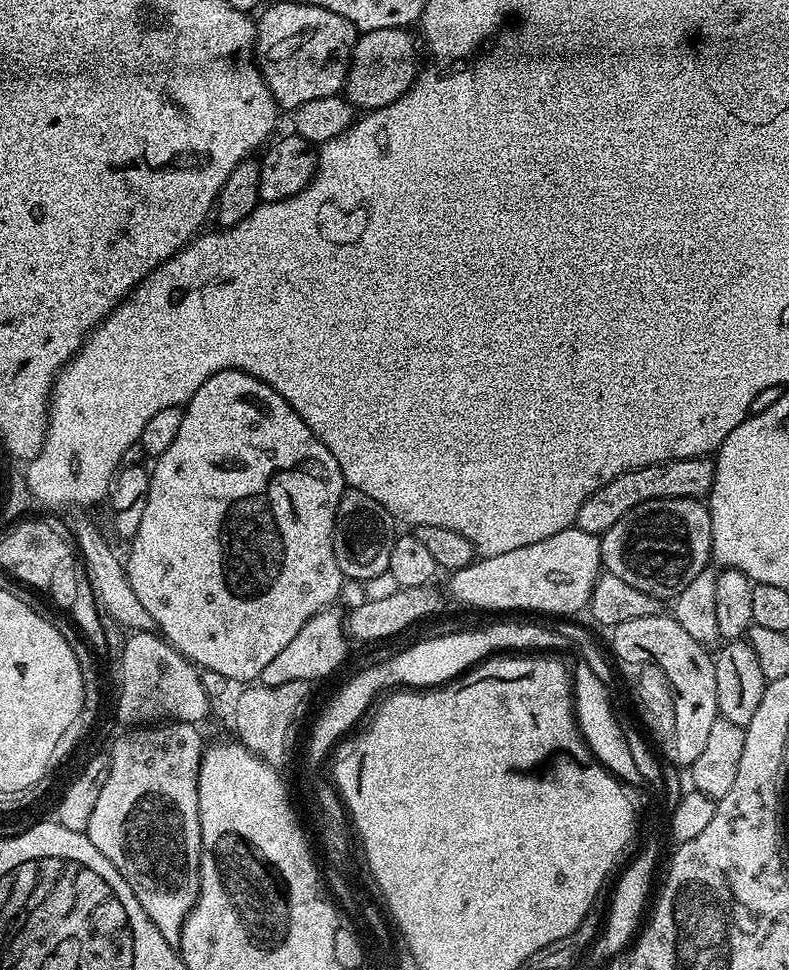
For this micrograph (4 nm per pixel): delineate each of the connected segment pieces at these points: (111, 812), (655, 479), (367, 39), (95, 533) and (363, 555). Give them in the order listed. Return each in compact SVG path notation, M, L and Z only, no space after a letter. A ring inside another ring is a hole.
M160 722L155 726L136 726L131 730L122 731L124 733L112 744L112 752L110 751L108 756L106 786L102 786L102 794L98 794L98 802L94 806L94 814L90 814L90 826L86 833L90 842L94 842L94 846L98 846L98 850L102 850L102 854L106 854L106 858L110 858L110 862L114 862L118 874L122 874L122 878L126 878L126 882L130 886L130 890L134 890L138 902L142 902L142 910L146 910L150 922L154 922L154 926L158 926L162 938L166 938L166 942L170 945L175 945L179 941L186 918L192 913L192 908L200 893L202 826L198 818L198 774L200 773L200 762L204 759L206 740L200 737L199 730L200 728L195 723Z
M708 458L667 460L665 464L655 464L623 472L618 474L618 478L614 478L614 482L606 482L606 486L602 486L597 492L590 494L586 502L582 502L576 515L575 527L586 530L586 534L601 537L606 530L610 530L610 526L614 526L614 522L621 520L639 504L645 504L651 500L669 500L675 496L691 500L707 497L712 489L715 473L715 463Z
M387 28L360 32L357 35L343 90L343 95L353 109L371 110L390 106L390 102L403 96L405 90L413 84L418 63L416 64L416 44L410 33L403 28Z
M84 512L75 513L72 522L73 541L80 554L84 558L84 578L91 586L91 592L96 600L96 605L103 615L116 623L128 628L132 632L154 632L157 627L154 618L147 613L146 608L139 601L137 594L129 585L128 573L125 563L116 556L113 548L96 526L95 522L88 518Z
M345 487L336 511L334 526L334 558L338 558L340 573L349 581L376 580L387 573L390 566L390 549L398 535L397 521L370 494Z

